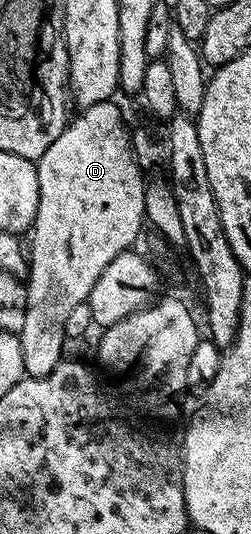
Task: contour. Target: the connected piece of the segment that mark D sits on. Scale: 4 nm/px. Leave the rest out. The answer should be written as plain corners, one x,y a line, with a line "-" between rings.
109,100
106,103
98,103
91,107
87,113
82,114
80,118
69,121
59,135
56,136
53,145
46,150
40,160
36,162
39,170
39,202
38,215
35,222
35,228
30,237
30,245
28,248
28,272
25,279
24,291
24,314
22,322
22,330
18,338
22,348
23,366
25,375
34,380
45,380
56,371
63,361
62,344
65,340
63,333
63,322
67,320
67,316
71,311
81,307
87,295
87,291
91,288
91,284
97,275
101,273
103,267
109,262
113,256
125,251
129,251
138,240
138,223
136,219
141,219
142,205
140,203
140,161
138,159
134,140
131,140
130,134
124,122
125,113
119,103

